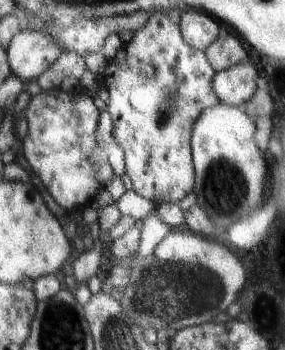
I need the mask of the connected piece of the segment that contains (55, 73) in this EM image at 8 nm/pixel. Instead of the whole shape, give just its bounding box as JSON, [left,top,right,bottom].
[33,51,86,90]

